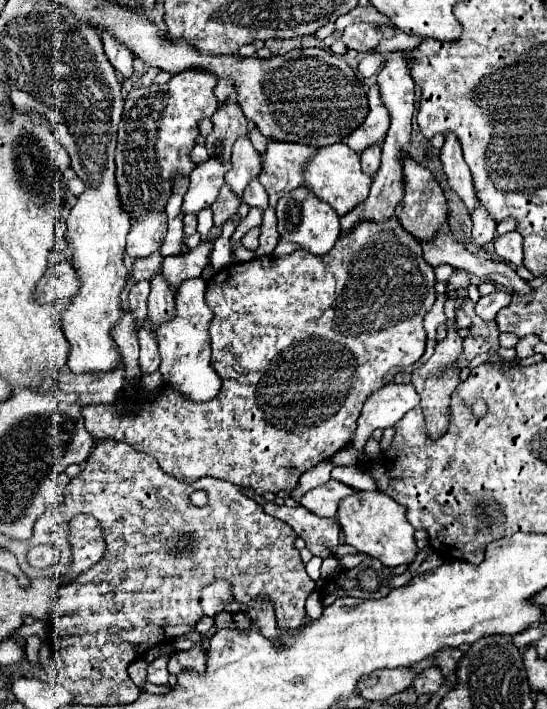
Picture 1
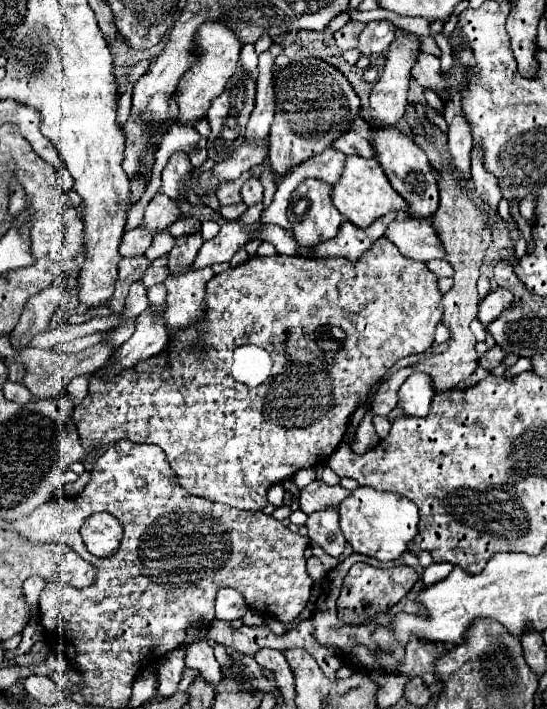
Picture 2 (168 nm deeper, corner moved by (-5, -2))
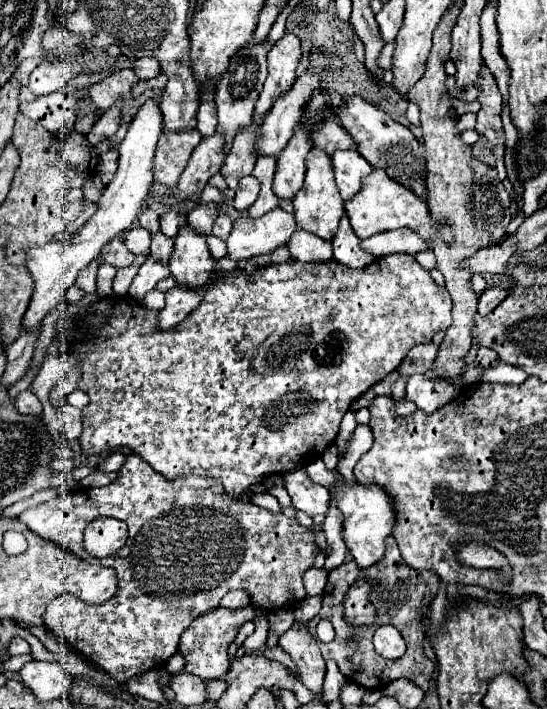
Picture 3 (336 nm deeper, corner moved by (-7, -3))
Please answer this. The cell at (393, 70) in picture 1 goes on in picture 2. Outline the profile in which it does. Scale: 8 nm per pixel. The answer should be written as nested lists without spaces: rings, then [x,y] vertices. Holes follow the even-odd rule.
[[[389,213],[383,219],[377,219],[367,229],[341,225],[341,231],[333,239],[329,239],[329,243],[319,243],[313,249],[313,257],[345,257],[349,261],[357,261],[359,255],[365,255],[365,251],[373,247],[373,243],[385,233],[387,225],[395,217],[397,217],[395,213]]]

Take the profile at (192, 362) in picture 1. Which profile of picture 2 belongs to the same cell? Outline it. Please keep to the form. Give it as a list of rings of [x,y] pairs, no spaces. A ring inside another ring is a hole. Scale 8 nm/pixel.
[[[189,267],[185,275],[169,275],[165,279],[165,287],[169,291],[165,311],[169,337],[173,337],[181,329],[187,329],[205,315],[205,285],[211,277],[211,267]]]

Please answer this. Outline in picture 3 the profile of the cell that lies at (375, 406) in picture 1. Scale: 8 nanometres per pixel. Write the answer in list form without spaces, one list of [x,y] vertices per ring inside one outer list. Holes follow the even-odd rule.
[[[415,374],[407,380],[407,400],[415,402],[419,410],[431,414],[443,404],[449,404],[459,396],[459,386],[447,380],[429,380],[423,374]]]

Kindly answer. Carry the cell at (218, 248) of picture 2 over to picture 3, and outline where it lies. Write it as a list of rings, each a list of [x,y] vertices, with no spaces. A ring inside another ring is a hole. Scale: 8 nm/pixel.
[[[275,208],[261,218],[241,216],[233,222],[233,230],[227,244],[225,258],[247,260],[253,256],[269,254],[281,244],[289,242],[289,236],[297,230],[295,216],[283,208]]]

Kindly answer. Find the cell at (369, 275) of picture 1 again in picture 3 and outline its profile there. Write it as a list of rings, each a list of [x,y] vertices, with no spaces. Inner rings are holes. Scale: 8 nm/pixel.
[[[387,254],[377,258],[373,264],[353,270],[345,264],[339,264],[337,260],[327,262],[301,262],[301,260],[287,260],[281,264],[267,264],[257,268],[253,274],[247,274],[245,270],[225,274],[223,280],[215,280],[205,288],[205,296],[197,310],[193,310],[179,326],[159,332],[155,328],[155,316],[157,310],[145,310],[139,302],[129,300],[129,296],[111,296],[111,300],[99,300],[93,304],[87,312],[77,310],[75,304],[71,304],[69,312],[59,320],[59,332],[63,334],[67,328],[71,328],[81,316],[81,324],[87,326],[89,344],[83,348],[81,344],[73,348],[73,354],[81,360],[81,382],[79,390],[87,392],[91,402],[83,408],[83,432],[79,436],[79,444],[83,448],[83,454],[87,456],[101,456],[107,454],[113,448],[127,446],[135,454],[139,454],[147,464],[151,464],[157,472],[161,472],[167,478],[179,478],[187,474],[197,474],[203,478],[215,478],[223,484],[225,494],[229,498],[241,498],[251,486],[261,484],[261,480],[267,474],[285,474],[287,470],[305,468],[307,464],[319,460],[323,452],[335,442],[339,434],[339,424],[343,414],[351,408],[351,404],[373,384],[383,380],[389,372],[393,372],[401,360],[407,356],[407,352],[417,344],[427,344],[431,338],[447,330],[451,326],[451,298],[449,292],[433,282],[427,270],[421,268],[421,264],[413,256],[403,254]]]

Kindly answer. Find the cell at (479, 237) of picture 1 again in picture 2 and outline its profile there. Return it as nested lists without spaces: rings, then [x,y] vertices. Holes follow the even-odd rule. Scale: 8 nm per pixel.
[[[473,145],[471,175],[473,175],[473,183],[475,183],[477,195],[489,207],[493,207],[493,211],[497,211],[497,205],[501,201],[501,189],[499,189],[499,183],[497,183],[497,177],[489,175],[489,171],[485,171],[485,165],[481,163],[481,151],[477,151],[477,145]]]

